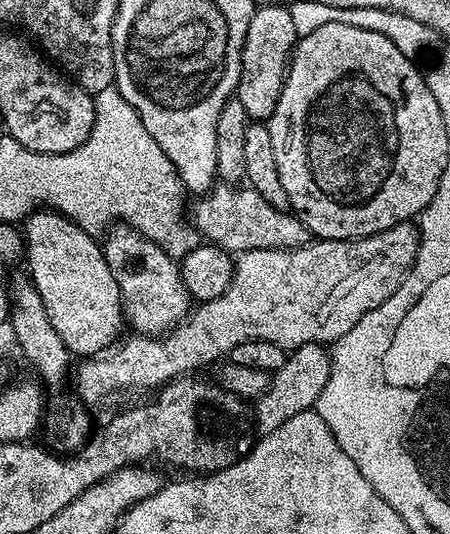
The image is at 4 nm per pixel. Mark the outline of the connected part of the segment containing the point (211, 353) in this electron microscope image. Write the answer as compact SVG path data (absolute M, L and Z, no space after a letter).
M415 223L390 226L378 234L363 236L357 240L321 240L294 250L250 250L235 257L235 268L231 282L225 286L225 292L212 301L197 303L188 313L188 317L165 336L129 335L115 346L79 361L80 369L75 369L75 395L85 405L93 406L99 400L120 392L123 388L152 388L180 378L185 374L195 373L196 368L207 364L215 365L223 361L242 342L265 340L274 342L279 348L291 350L307 344L334 342L346 334L370 310L382 306L398 286L416 260L420 249L420 234Z

